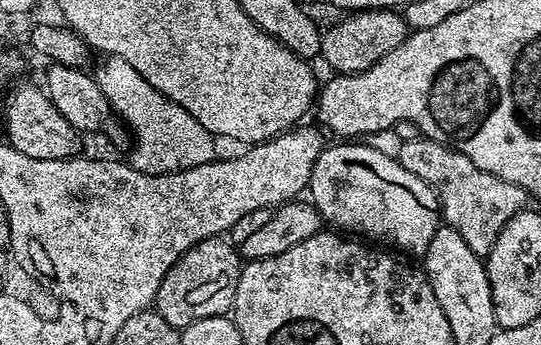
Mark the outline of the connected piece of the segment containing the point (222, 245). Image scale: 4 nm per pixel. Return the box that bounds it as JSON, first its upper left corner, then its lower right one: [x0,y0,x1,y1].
[154,237,243,329]

